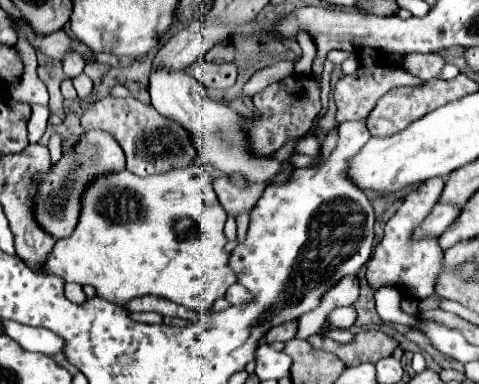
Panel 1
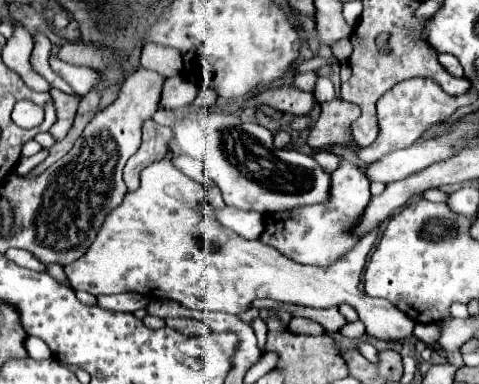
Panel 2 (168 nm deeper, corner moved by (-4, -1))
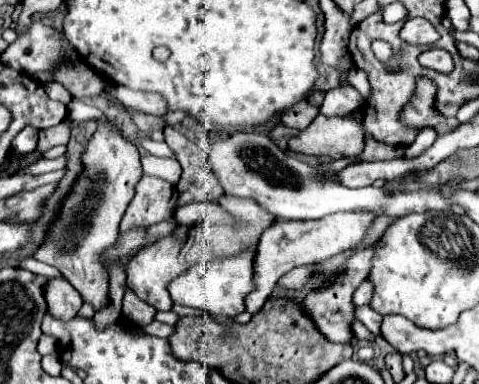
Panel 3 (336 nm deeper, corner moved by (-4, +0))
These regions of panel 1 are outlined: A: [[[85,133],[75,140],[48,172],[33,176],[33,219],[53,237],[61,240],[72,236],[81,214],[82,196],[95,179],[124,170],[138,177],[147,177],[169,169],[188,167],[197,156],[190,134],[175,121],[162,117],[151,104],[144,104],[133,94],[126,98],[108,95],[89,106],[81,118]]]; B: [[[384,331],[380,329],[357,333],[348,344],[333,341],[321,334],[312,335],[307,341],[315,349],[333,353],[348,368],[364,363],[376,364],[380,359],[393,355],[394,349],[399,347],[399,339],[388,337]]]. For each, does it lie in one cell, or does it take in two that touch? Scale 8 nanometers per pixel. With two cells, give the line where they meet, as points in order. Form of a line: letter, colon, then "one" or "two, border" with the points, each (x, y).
A: two, border (85, 131), (98, 128), (108, 132), (124, 153), (126, 169)
B: one

